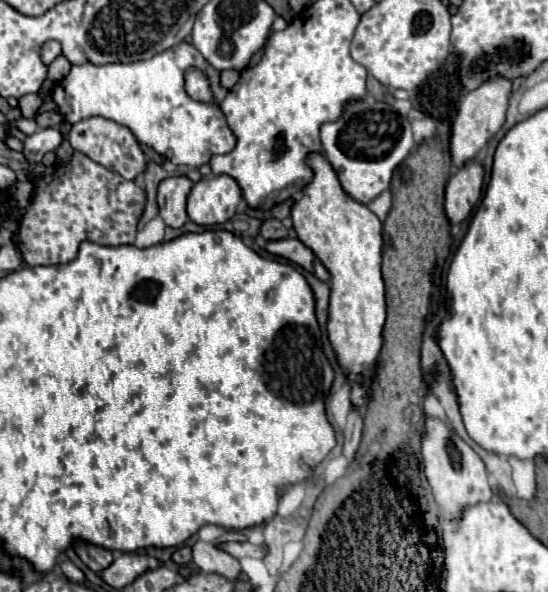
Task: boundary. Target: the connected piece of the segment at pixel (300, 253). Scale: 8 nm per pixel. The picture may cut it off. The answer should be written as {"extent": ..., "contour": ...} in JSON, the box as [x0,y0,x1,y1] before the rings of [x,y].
{"extent":[266,239,330,281],"contour":[[[278,239],[278,241],[268,241],[266,243],[266,251],[278,257],[284,257],[296,265],[300,265],[306,271],[312,271],[314,277],[318,277],[320,281],[328,281],[330,273],[326,271],[326,267],[318,261],[318,257],[306,247],[302,245],[300,239]]]}

